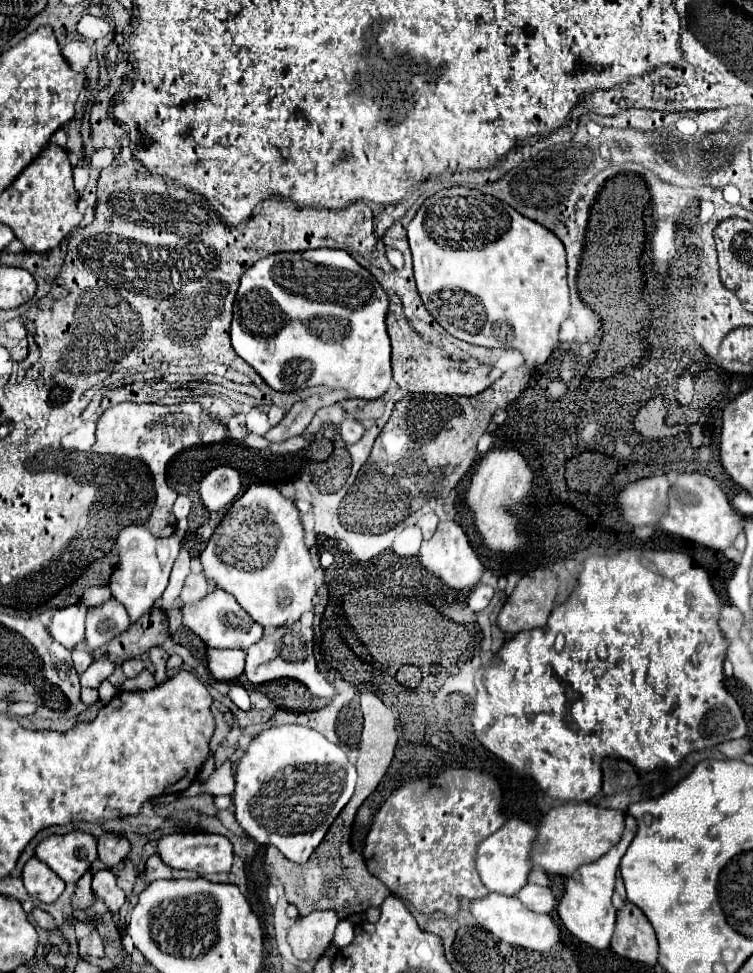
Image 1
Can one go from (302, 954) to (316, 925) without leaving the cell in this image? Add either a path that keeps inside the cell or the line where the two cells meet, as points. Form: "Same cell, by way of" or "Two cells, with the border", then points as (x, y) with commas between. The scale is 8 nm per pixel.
Same cell, by way of (306, 939)

